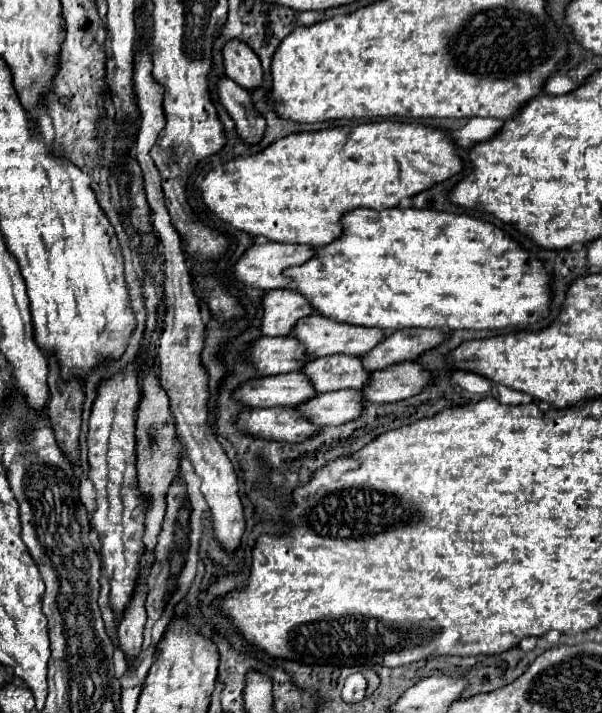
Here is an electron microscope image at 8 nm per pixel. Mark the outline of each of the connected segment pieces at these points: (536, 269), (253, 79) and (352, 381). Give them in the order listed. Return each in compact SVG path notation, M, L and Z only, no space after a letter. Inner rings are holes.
M354 209L342 217L344 235L330 245L316 249L316 255L304 263L304 267L292 267L286 271L286 275L294 281L294 287L312 301L314 309L318 313L324 313L326 317L332 317L334 321L344 321L348 325L360 325L360 327L380 327L380 329L406 329L406 327L446 327L446 329L504 329L504 327L518 327L518 325L534 325L548 317L550 305L552 305L552 273L546 271L544 263L526 251L524 247L518 247L518 243L500 227L494 223L470 217L470 215L456 215L456 213L444 213L444 211L432 211L432 209Z
M230 41L224 47L224 67L226 75L246 91L254 91L264 83L260 59L240 41Z
M318 357L312 359L308 369L302 369L316 383L318 393L340 389L364 389L372 377L372 371L362 365L360 357Z

